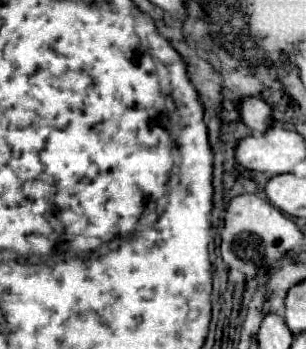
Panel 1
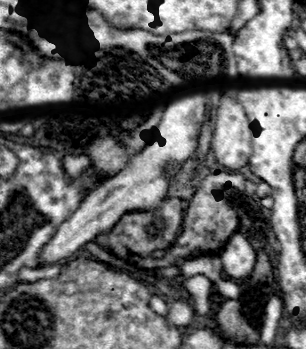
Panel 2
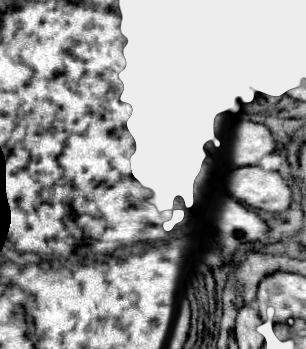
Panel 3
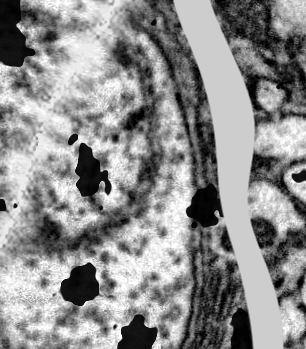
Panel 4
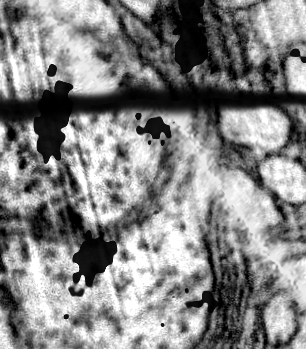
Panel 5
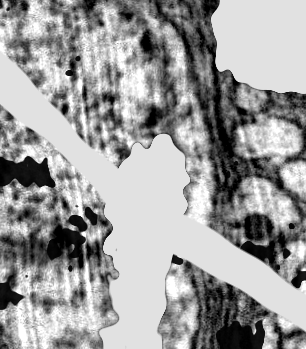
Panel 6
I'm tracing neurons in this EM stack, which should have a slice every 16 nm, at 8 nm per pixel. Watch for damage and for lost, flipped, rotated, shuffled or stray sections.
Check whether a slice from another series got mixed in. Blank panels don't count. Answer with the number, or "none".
2

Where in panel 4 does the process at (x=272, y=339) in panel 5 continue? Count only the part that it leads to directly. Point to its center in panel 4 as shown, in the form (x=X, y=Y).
(x=292, y=323)

